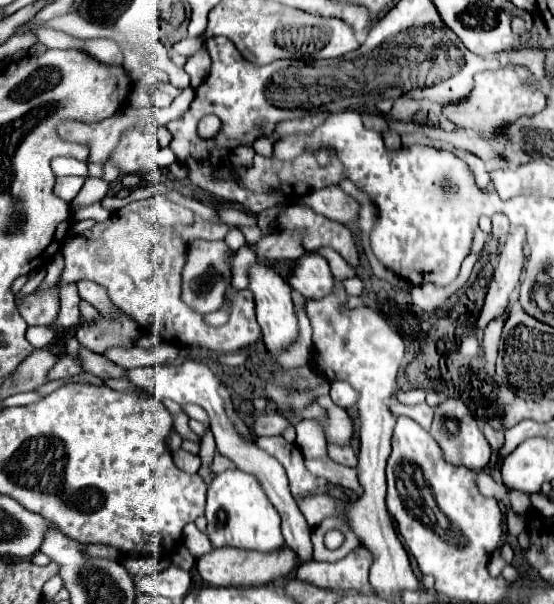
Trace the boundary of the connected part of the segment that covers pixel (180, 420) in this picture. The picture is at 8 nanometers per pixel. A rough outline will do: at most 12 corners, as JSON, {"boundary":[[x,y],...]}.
{"boundary":[[181,411],[173,417],[173,427],[181,437],[199,441],[187,427],[189,417]]}

